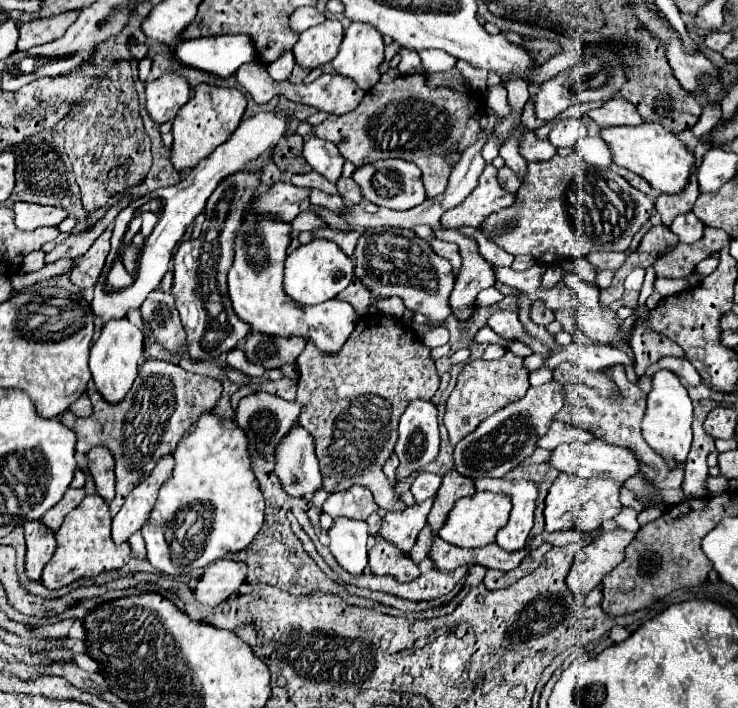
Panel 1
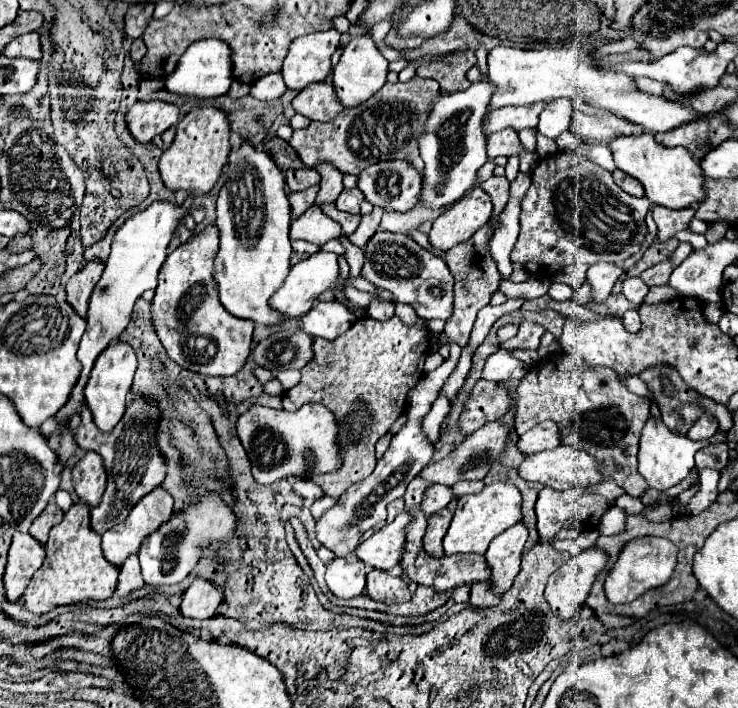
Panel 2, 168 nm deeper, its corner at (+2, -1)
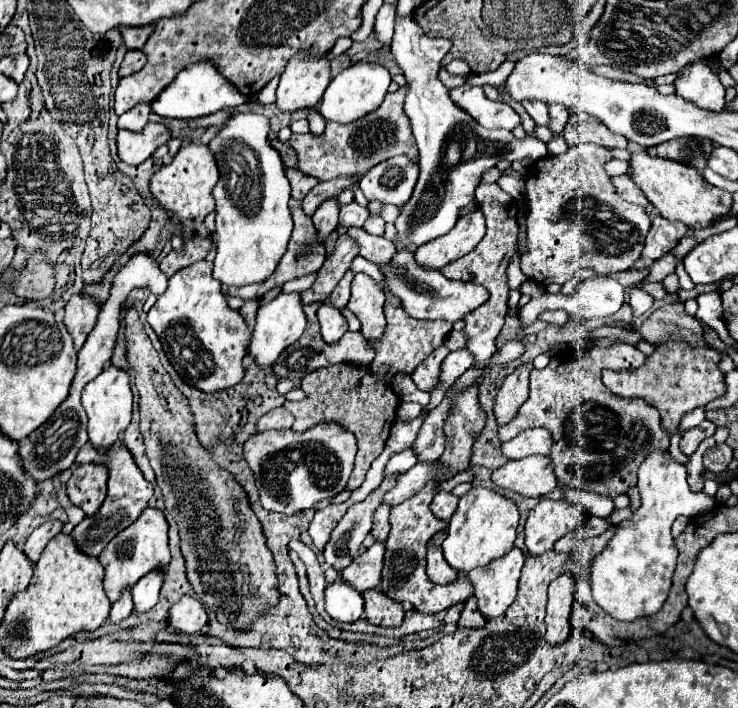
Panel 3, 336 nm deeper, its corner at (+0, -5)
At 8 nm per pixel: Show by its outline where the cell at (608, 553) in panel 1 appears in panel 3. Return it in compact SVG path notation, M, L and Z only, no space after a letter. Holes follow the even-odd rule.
M570 572L558 576L548 588L548 610L546 610L546 642L558 646L570 636L570 604L574 598L576 580Z

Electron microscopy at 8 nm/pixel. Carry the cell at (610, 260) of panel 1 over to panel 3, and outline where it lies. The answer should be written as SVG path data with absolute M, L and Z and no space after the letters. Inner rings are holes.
M596 276L596 278L588 278L580 284L580 288L572 294L572 296L564 296L564 294L550 294L544 290L544 286L538 286L534 280L526 280L522 284L522 294L530 294L532 300L520 308L520 328L528 328L530 324L534 323L536 316L542 310L564 310L568 314L580 314L586 320L590 318L608 318L614 312L620 310L620 306L624 304L624 288L618 284L618 280L608 278L608 276Z

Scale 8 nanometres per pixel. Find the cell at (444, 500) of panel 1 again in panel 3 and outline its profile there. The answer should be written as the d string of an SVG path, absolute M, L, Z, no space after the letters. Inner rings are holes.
M446 532L436 534L430 542L428 542L428 578L434 584L450 584L458 580L458 572L454 572L454 568L450 568L450 564L446 564L444 556L442 556L442 540L446 538Z

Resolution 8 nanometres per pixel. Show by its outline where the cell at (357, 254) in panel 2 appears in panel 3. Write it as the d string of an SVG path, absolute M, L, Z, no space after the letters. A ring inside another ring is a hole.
M356 274L352 280L352 296L348 308L362 324L362 336L370 342L378 342L386 330L384 318L384 290L366 274Z

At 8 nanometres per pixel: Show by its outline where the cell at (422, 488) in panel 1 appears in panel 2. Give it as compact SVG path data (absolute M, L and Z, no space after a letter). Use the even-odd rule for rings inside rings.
M432 484L432 486L428 486L426 492L424 492L424 500L422 500L422 504L420 504L420 510L430 516L430 514L446 508L450 500L452 500L452 488L450 488L450 486Z

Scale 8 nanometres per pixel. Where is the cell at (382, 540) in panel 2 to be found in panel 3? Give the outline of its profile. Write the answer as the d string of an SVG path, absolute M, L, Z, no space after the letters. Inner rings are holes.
M374 542L362 556L354 558L354 562L342 572L342 580L352 588L356 588L360 594L378 588L382 572L382 556L384 556L384 542Z

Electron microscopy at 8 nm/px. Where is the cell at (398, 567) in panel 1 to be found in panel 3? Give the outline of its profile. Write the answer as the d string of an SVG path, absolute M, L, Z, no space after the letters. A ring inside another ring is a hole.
M370 590L362 596L364 596L364 618L370 624L384 628L394 628L402 624L404 620L402 604L394 604L394 600L386 600L378 590Z

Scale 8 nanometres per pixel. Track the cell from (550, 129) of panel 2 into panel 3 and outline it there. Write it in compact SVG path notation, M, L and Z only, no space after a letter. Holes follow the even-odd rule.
M524 100L522 102L524 110L532 116L532 120L540 126L548 126L548 106L544 102L538 102L538 100Z

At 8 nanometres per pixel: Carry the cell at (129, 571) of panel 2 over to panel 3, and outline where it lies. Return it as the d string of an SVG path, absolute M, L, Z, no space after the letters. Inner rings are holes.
M126 592L126 596L122 596L120 602L112 604L112 610L110 610L108 622L118 624L118 622L122 622L124 618L128 618L130 614L132 614L132 592Z

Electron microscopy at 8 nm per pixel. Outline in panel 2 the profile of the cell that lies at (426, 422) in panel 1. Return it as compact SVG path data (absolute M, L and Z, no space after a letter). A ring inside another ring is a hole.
M450 342L450 358L444 360L444 364L440 368L436 368L434 372L426 372L426 376L420 378L420 382L412 388L412 392L408 392L408 404L406 404L406 424L392 436L390 448L386 450L384 458L378 462L376 470L370 474L370 478L360 480L356 484L352 484L340 498L338 502L322 514L322 518L316 522L316 536L318 540L330 548L336 556L348 556L356 550L358 540L362 538L362 534L376 526L378 522L386 520L386 504L404 496L406 486L410 484L410 480L414 476L420 474L420 470L424 466L428 466L434 458L434 444L428 440L428 436L424 434L424 418L430 412L434 400L438 398L438 392L442 388L442 384L448 380L448 376L452 374L452 370L456 368L460 358L460 346Z

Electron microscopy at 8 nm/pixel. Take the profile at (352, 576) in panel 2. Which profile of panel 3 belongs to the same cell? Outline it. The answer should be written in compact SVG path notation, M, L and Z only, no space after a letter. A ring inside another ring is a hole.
M338 578L334 584L326 588L326 612L332 620L340 624L350 624L362 618L364 600L354 592L354 588L346 588Z

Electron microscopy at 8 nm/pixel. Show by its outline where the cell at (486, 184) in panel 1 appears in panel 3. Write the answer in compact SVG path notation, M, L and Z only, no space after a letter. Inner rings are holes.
M476 210L468 216L462 216L446 236L440 236L430 244L418 248L414 252L414 260L422 268L440 270L446 264L472 252L484 238L484 234L486 234L486 220L482 212Z

